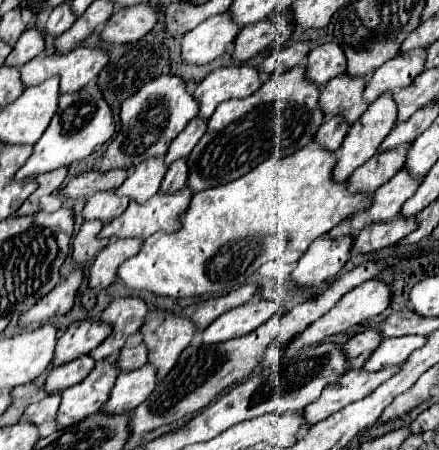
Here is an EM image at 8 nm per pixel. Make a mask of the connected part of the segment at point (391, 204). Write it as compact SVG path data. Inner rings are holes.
M401 169L393 179L389 179L385 185L381 185L381 189L375 191L373 203L365 213L357 213L353 221L345 221L345 225L339 225L337 229L333 229L329 237L337 239L347 235L357 235L367 225L387 223L397 219L403 203L417 191L417 187L419 187L419 181L409 181L409 177L405 177L405 169Z

